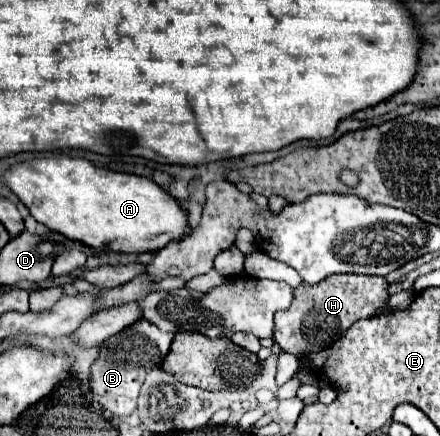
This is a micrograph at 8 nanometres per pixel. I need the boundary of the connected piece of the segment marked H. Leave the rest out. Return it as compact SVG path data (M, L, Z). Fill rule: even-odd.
M329 275L317 285L301 283L293 293L293 303L285 311L275 315L275 335L273 339L279 347L293 355L317 353L325 347L331 347L355 321L371 317L377 309L387 305L387 281L385 277L369 275Z

